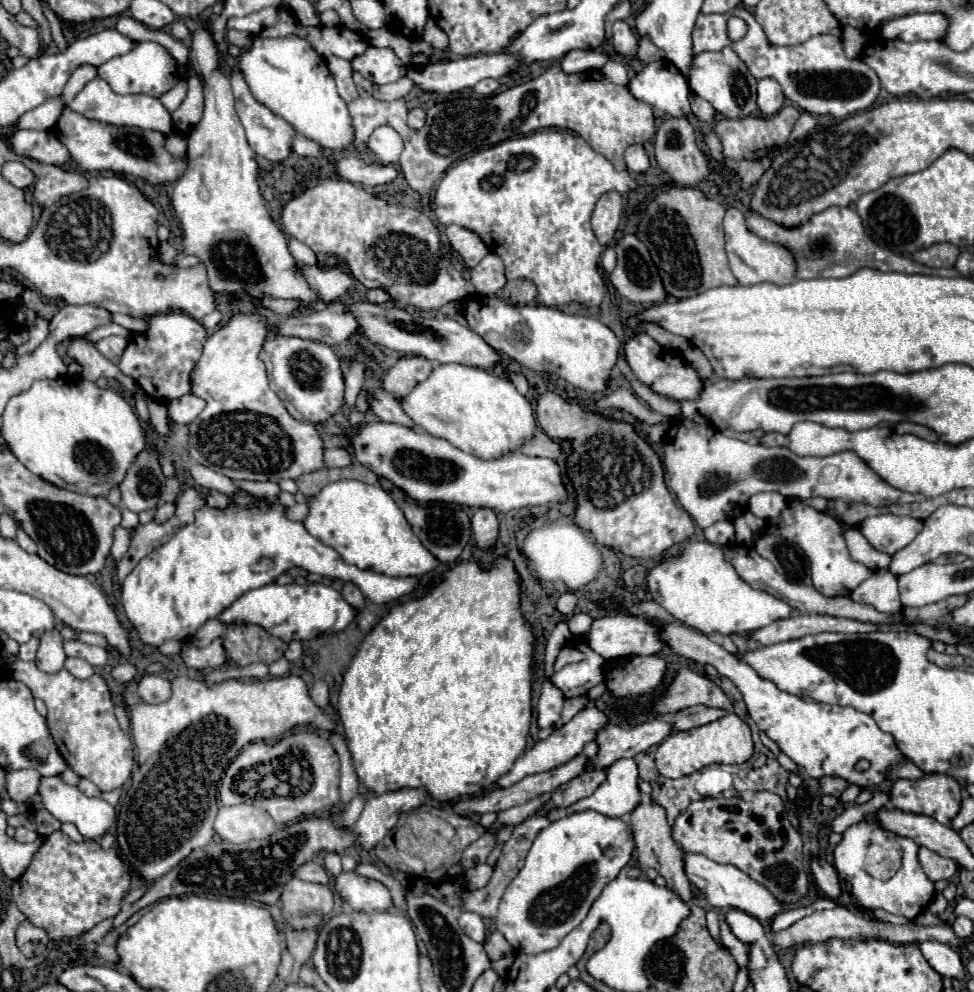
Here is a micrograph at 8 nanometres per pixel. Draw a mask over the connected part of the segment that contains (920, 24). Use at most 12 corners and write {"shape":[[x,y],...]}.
{"shape":[[910,13],[884,21],[884,39],[942,39],[950,19]]}

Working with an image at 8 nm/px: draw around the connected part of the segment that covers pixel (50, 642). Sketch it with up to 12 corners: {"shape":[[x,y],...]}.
{"shape":[[48,631],[40,639],[36,665],[44,673],[64,667],[62,635]]}

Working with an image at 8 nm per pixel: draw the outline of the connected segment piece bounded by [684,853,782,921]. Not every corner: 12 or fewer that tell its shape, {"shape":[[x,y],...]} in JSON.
{"shape":[[684,855],[688,879],[716,909],[770,921],[782,903],[734,865]]}

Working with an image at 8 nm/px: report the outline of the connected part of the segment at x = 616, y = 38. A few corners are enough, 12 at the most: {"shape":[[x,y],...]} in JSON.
{"shape":[[626,21],[612,27],[616,53],[636,55],[638,37]]}

